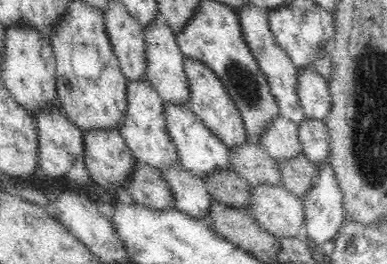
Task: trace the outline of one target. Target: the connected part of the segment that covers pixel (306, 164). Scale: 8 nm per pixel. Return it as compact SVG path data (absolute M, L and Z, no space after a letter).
M297 155L287 161L278 161L281 172L281 185L297 197L303 198L307 191L317 183L319 172L317 166L305 155Z

